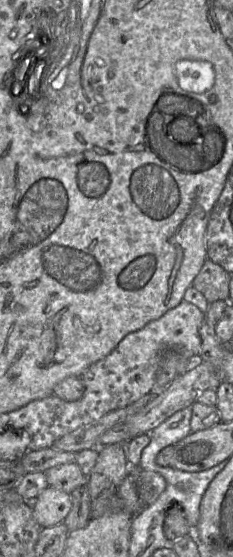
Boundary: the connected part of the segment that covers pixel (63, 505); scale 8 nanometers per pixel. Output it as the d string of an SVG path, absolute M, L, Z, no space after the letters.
M52 486L45 488L31 503L33 517L42 528L64 523L71 506L70 494Z

